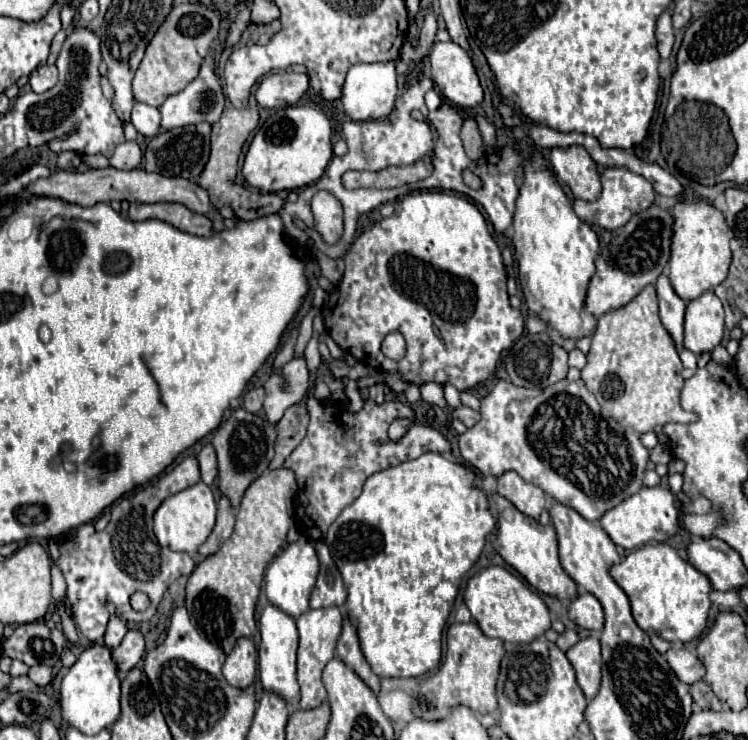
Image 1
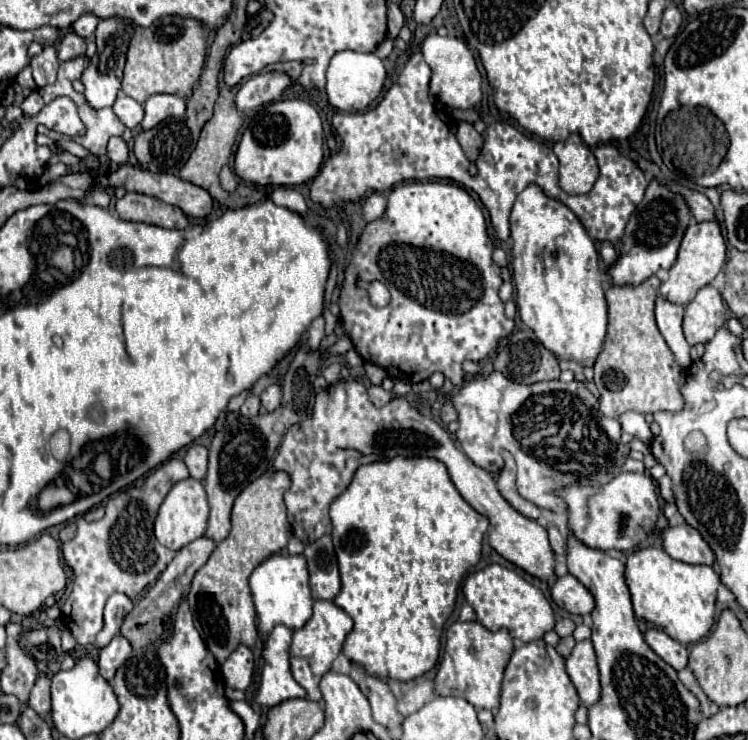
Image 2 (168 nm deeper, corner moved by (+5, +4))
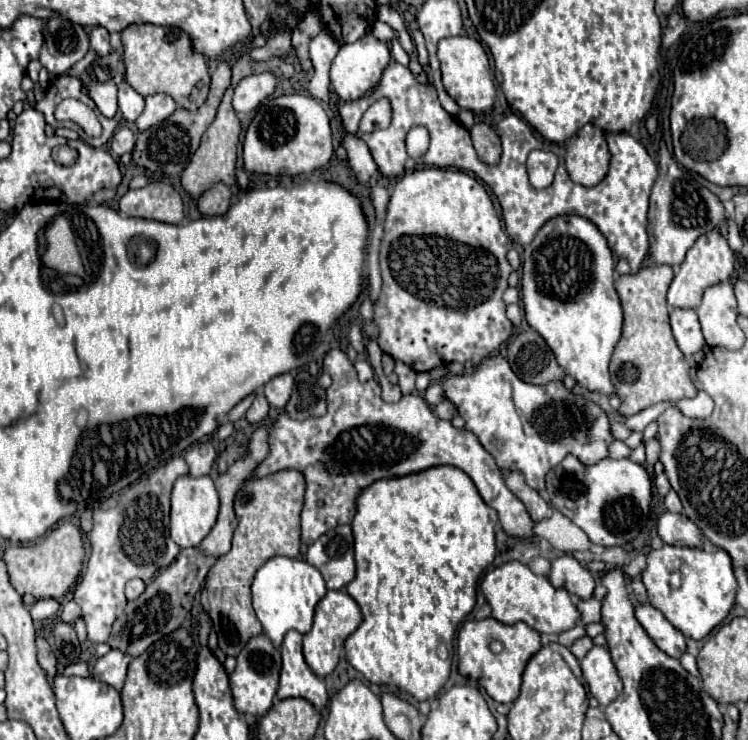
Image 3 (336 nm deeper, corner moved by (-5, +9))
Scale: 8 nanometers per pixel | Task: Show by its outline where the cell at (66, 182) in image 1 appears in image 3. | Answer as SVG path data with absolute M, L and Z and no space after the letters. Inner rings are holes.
M219 183L211 189L207 189L199 199L197 199L197 209L203 215L223 215L229 209L231 201L231 191L227 185Z

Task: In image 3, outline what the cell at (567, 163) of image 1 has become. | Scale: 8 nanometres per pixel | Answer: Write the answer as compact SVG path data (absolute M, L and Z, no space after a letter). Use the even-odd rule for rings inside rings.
M585 125L565 143L565 167L569 177L585 187L599 185L609 171L609 151L605 133L595 125Z

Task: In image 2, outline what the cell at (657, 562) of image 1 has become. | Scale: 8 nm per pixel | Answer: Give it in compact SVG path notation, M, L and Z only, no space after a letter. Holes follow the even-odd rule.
M649 546L629 556L625 576L637 618L661 628L681 644L697 642L711 630L717 588L721 584L713 566L685 564L681 560L673 560L663 548Z

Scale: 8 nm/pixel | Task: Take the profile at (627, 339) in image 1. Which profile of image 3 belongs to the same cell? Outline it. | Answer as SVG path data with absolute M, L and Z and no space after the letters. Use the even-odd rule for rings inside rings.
M669 265L643 267L637 273L621 275L615 281L625 321L623 321L623 335L613 351L609 371L611 371L611 383L615 385L615 393L621 399L619 407L621 415L635 415L655 403L679 401L697 395L695 385L689 379L689 365L683 353L679 351L669 327L665 295L671 281L673 281L673 269Z

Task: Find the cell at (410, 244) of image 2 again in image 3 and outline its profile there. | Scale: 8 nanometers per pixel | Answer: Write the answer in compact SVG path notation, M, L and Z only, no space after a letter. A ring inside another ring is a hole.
M437 167L417 169L401 177L391 193L379 253L383 287L375 303L373 321L379 327L377 343L383 353L417 373L445 367L451 361L479 363L489 357L513 333L503 301L511 273L511 265L505 259L509 249L511 241L501 227L493 201L475 177Z

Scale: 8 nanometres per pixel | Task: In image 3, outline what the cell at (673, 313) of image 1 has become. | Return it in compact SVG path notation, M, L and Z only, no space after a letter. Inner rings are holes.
M675 307L671 309L669 317L671 317L671 329L675 335L675 341L683 351L683 355L689 359L693 353L701 351L701 347L705 345L705 339L697 321L697 313L693 309Z

